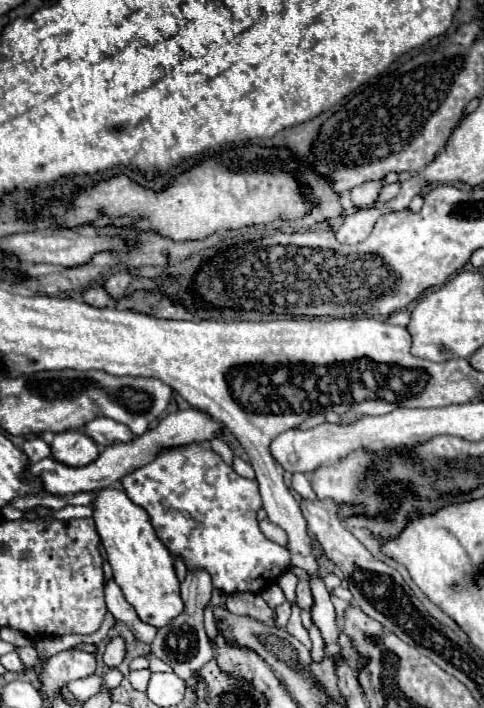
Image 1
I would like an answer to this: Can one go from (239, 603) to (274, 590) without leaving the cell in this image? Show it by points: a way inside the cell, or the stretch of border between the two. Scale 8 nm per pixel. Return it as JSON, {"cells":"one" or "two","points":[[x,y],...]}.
{"cells":"two","points":[[261,594],[261,597],[263,597],[263,599],[267,602],[267,605],[269,605],[270,608],[272,608]]}

